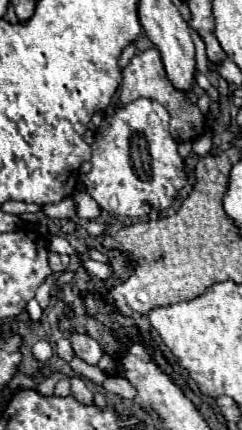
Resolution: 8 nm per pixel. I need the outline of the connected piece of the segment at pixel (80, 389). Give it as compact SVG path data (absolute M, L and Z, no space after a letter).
M81 377L71 379L71 395L81 403L81 405L93 405L93 393L87 389L85 381Z

